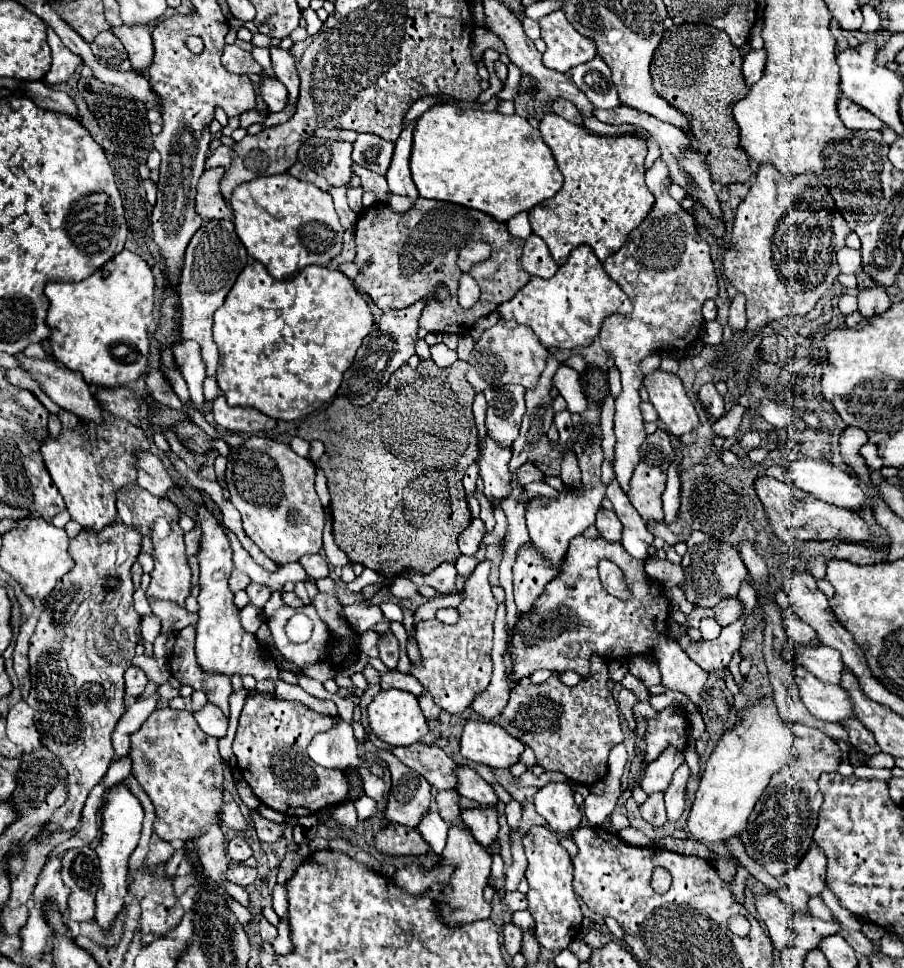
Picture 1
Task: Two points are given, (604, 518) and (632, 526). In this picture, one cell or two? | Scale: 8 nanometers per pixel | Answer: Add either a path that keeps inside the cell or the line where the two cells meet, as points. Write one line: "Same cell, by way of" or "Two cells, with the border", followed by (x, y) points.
Two cells, with the border (613, 510), (615, 511), (615, 514), (617, 514), (617, 516), (619, 517), (619, 520), (621, 520), (621, 524), (623, 524), (621, 541)

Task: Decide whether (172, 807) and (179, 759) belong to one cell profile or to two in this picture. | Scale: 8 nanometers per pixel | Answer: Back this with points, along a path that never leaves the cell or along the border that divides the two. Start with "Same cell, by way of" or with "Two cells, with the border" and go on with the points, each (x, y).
Same cell, by way of (169, 783)

